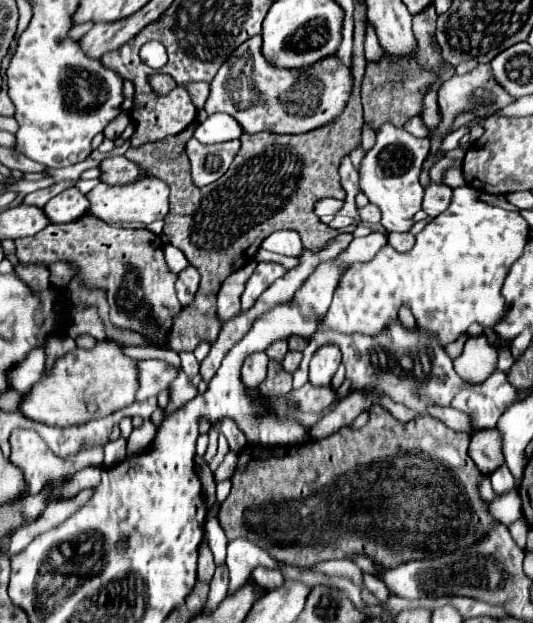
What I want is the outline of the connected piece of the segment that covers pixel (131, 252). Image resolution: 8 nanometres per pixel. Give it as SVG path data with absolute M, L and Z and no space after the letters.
M84 215L72 223L50 223L44 231L32 235L32 237L22 237L16 239L16 257L22 263L46 263L52 265L54 261L68 259L76 269L78 277L90 285L90 287L100 287L106 289L108 301L110 301L110 319L112 325L118 329L128 329L138 335L142 335L152 347L158 349L168 349L168 335L172 331L174 317L182 311L178 299L176 299L176 289L174 283L178 279L176 273L172 273L166 265L164 251L162 251L162 239L154 235L148 229L124 229L124 227L112 227L94 215Z

